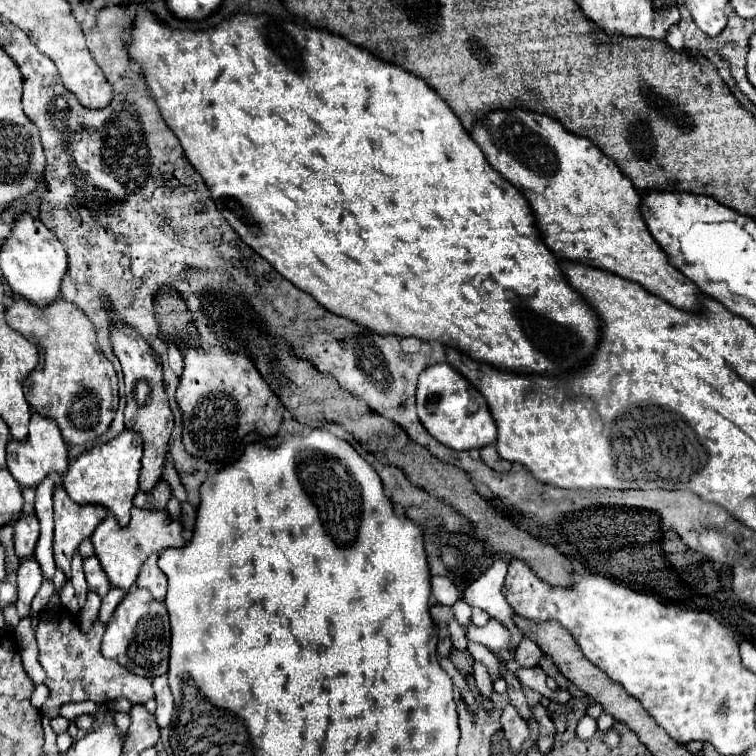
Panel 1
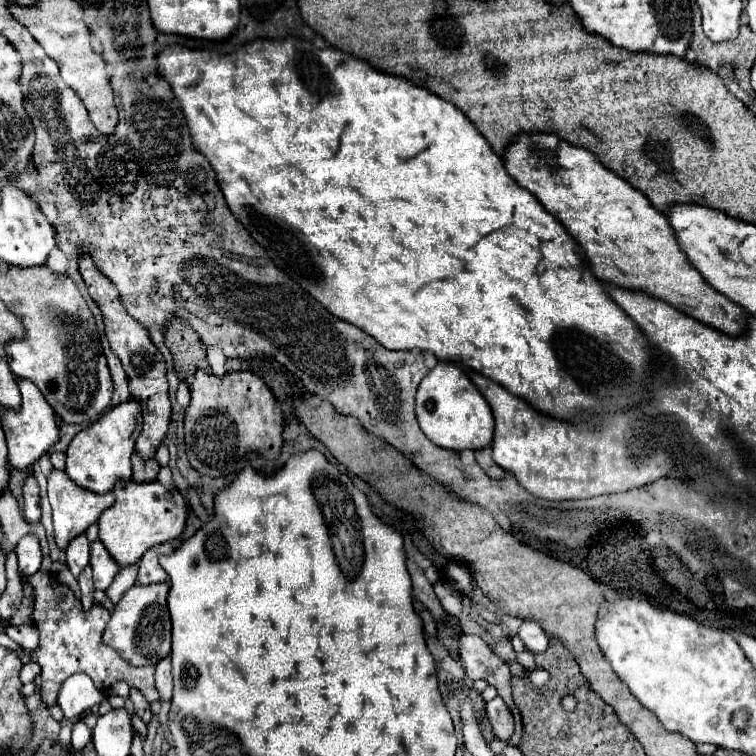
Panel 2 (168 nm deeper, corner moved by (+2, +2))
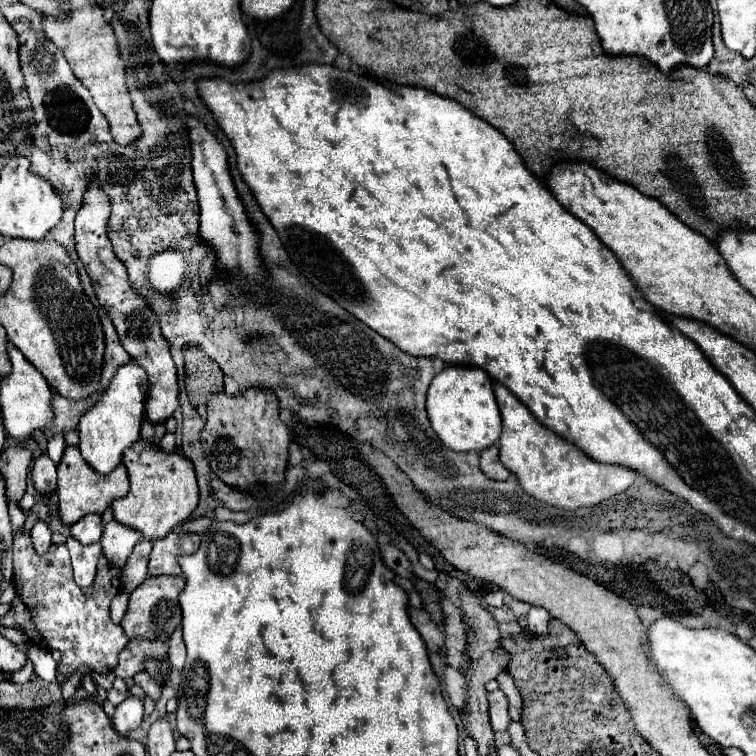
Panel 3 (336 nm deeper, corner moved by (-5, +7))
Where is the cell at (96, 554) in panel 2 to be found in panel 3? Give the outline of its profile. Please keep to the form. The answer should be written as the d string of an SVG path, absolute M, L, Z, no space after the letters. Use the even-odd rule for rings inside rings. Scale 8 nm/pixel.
M111 520L105 526L103 538L101 538L101 546L103 546L103 554L105 558L113 564L113 566L125 566L133 546L141 540L143 536L139 532L135 532L135 528L127 528L125 524L117 524L115 520Z

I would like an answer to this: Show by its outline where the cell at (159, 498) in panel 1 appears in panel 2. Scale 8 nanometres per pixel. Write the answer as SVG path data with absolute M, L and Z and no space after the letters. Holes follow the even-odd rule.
M132 457L132 465L134 465L134 475L132 475L134 483L156 481L156 475L160 471L160 465L156 461L140 461L138 457Z

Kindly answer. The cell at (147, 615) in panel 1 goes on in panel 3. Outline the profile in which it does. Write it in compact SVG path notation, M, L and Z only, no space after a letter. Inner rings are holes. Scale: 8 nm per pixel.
M149 576L143 584L139 584L131 592L129 610L121 622L125 634L129 638L145 638L145 640L167 640L171 632L181 624L181 606L179 594L185 588L183 576Z

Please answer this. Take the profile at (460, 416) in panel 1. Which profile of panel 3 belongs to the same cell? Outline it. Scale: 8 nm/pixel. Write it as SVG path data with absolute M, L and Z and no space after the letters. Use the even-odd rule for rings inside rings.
M449 366L439 372L427 392L427 414L435 434L455 452L481 452L497 444L501 436L501 414L493 394L493 380L475 366Z

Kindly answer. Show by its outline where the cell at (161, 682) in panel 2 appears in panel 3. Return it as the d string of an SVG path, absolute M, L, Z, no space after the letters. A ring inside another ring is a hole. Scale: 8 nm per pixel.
M181 626L175 628L175 632L169 638L169 660L171 660L171 668L181 670L183 662L185 662L185 644L181 640Z

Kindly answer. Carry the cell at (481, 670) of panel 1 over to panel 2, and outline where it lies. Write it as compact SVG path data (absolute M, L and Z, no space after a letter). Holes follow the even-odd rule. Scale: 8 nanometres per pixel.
M474 635L460 637L460 659L462 659L462 665L470 679L474 679L474 681L486 679L490 685L494 685L498 689L498 695L510 707L510 711L516 719L516 731L514 731L510 743L516 747L524 737L524 725L522 725L520 709L516 707L516 703L512 699L512 689L510 689L512 675L510 675L508 665L480 637L474 637Z

